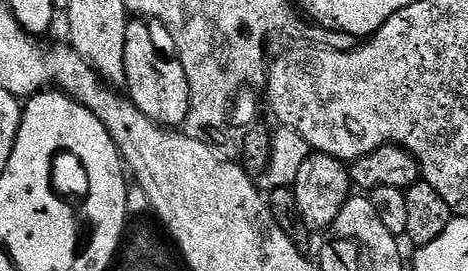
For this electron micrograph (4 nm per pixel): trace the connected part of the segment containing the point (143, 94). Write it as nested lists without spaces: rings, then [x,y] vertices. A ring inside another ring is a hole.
[[[128,29],[125,44],[125,83],[126,93],[141,112],[158,122],[164,128],[179,128],[186,123],[187,113],[191,108],[191,88],[178,60],[171,62],[167,58],[158,58],[151,54],[151,46],[141,31]]]

